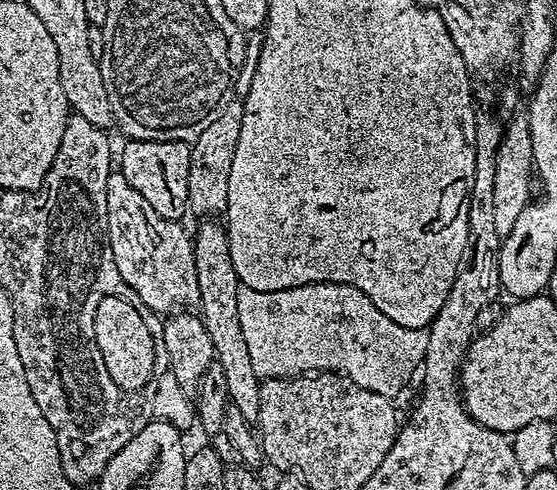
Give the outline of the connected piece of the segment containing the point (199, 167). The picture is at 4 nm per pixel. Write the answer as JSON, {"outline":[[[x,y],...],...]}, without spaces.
{"outline":[[[235,100],[193,141],[189,148],[189,210],[201,216],[221,216],[227,208],[227,184],[231,184],[231,160],[239,145],[239,128],[243,128],[244,101]]]}

